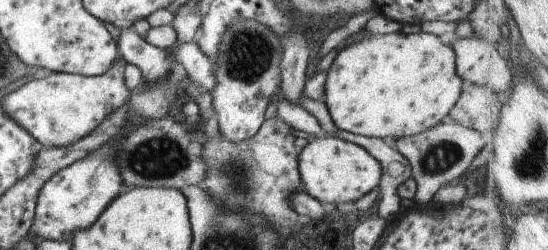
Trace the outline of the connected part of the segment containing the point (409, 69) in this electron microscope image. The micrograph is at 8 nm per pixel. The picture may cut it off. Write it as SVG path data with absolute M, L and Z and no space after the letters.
M419 28L388 34L370 34L337 54L327 71L325 104L338 130L360 137L394 141L416 135L438 125L456 105L463 87L456 71L455 53L451 44Z

